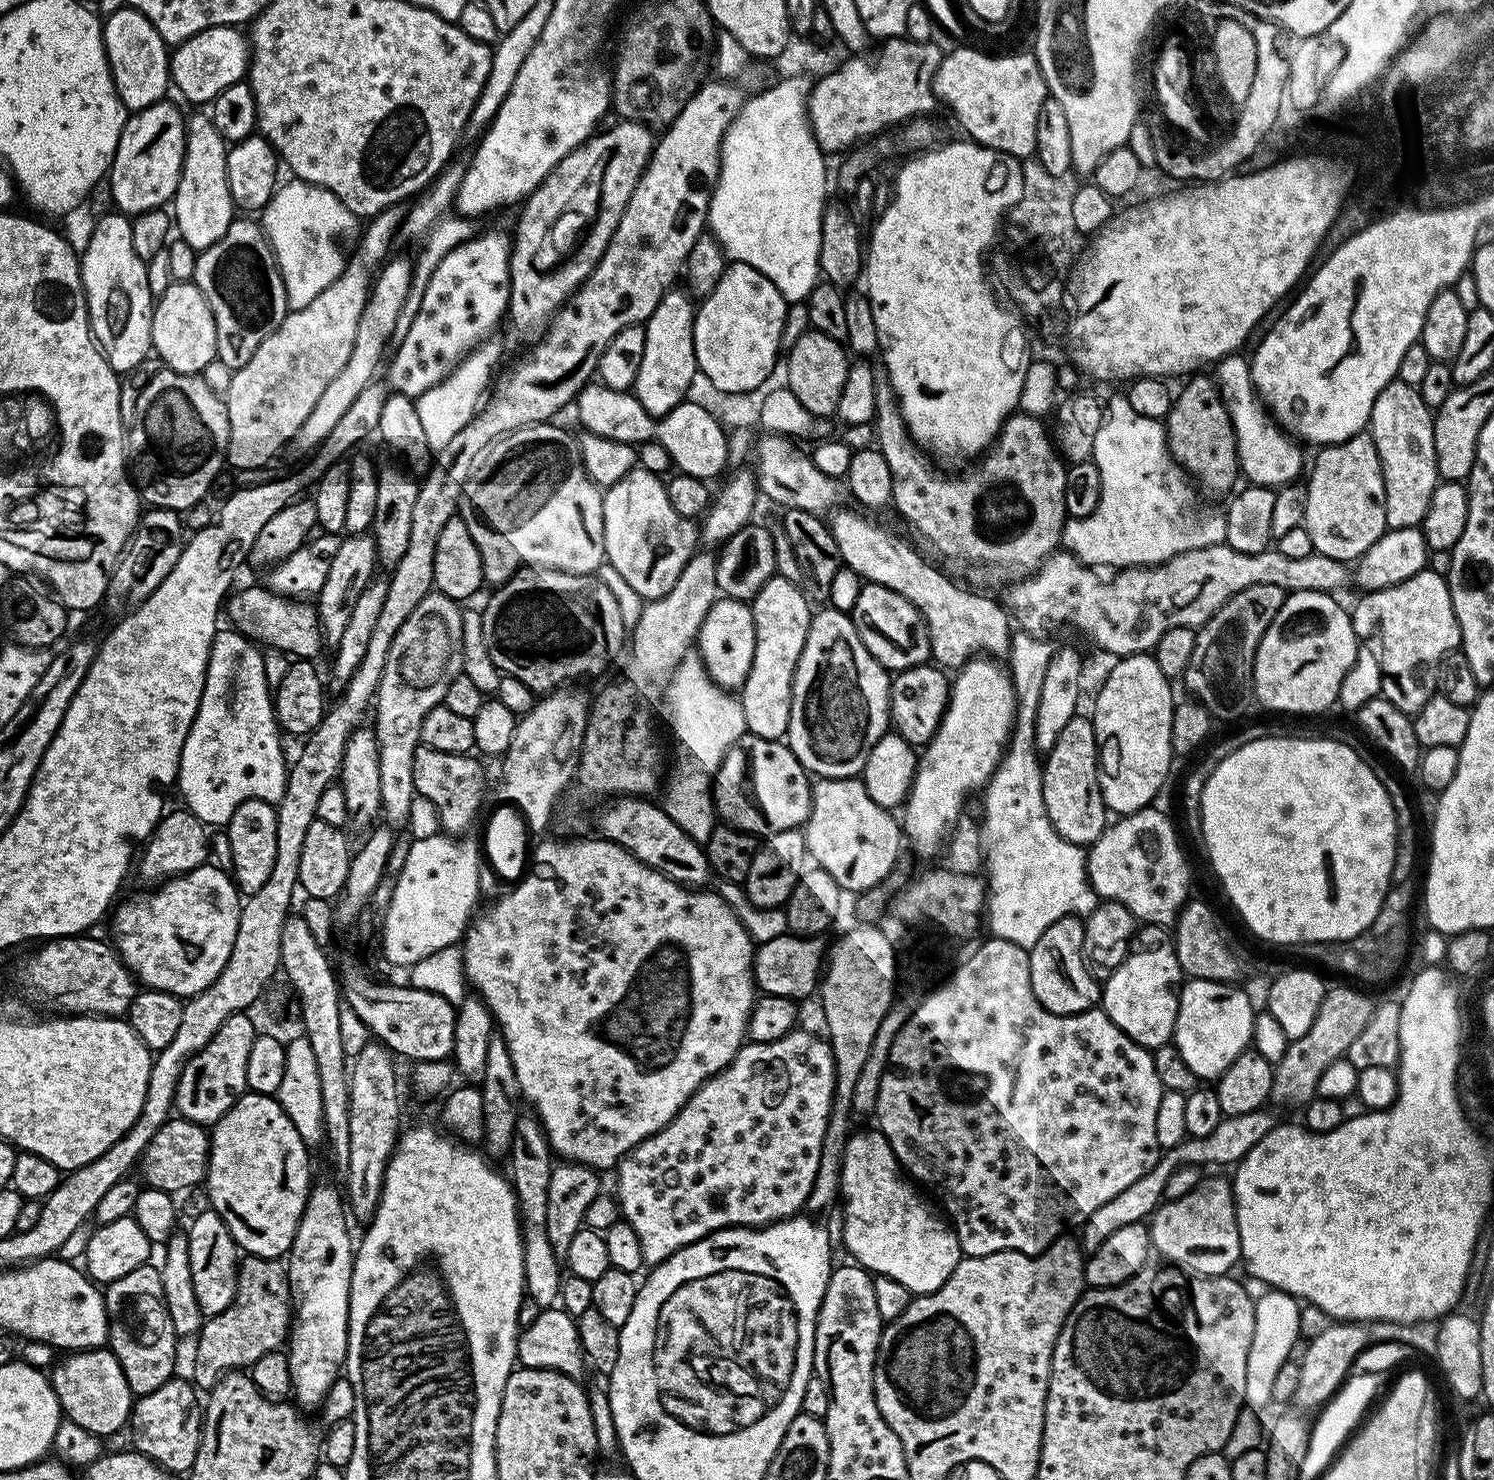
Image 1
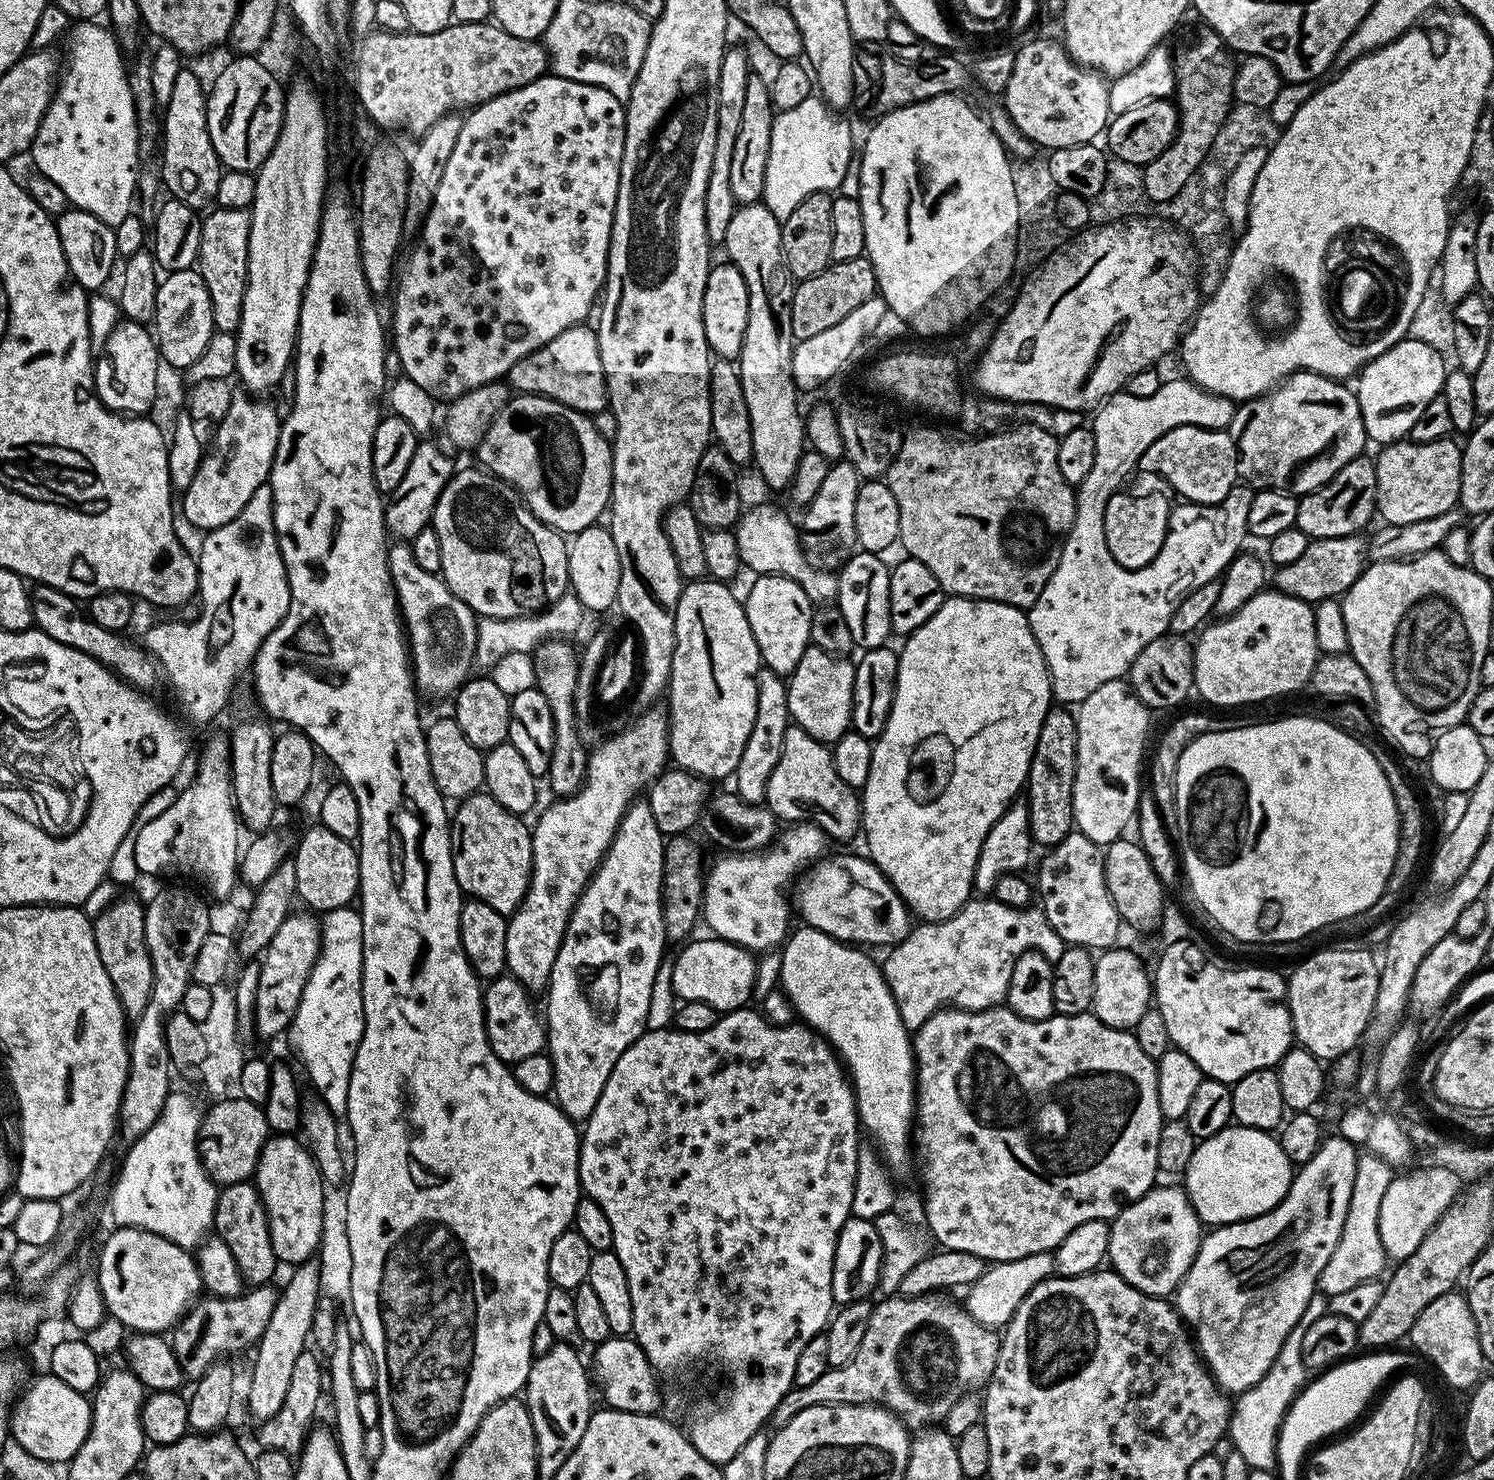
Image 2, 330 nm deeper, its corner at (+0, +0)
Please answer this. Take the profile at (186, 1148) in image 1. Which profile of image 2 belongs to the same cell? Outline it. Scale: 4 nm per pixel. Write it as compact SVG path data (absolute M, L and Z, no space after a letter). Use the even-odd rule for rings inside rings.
M245 1099L216 1100L212 1105L209 1112L207 1109L201 1115L196 1139L196 1149L206 1174L218 1186L251 1181L256 1174L262 1146L270 1135L263 1107Z

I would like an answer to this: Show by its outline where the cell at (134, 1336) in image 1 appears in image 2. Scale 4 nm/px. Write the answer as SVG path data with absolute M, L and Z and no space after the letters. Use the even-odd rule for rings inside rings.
M271 1283L262 1284L245 1290L234 1298L208 1294L197 1299L185 1312L171 1333L170 1343L180 1363L180 1369L189 1381L200 1380L206 1374L207 1368L221 1358L233 1358L232 1356L246 1351L247 1348L249 1351L257 1344L276 1305L278 1292L272 1287Z

